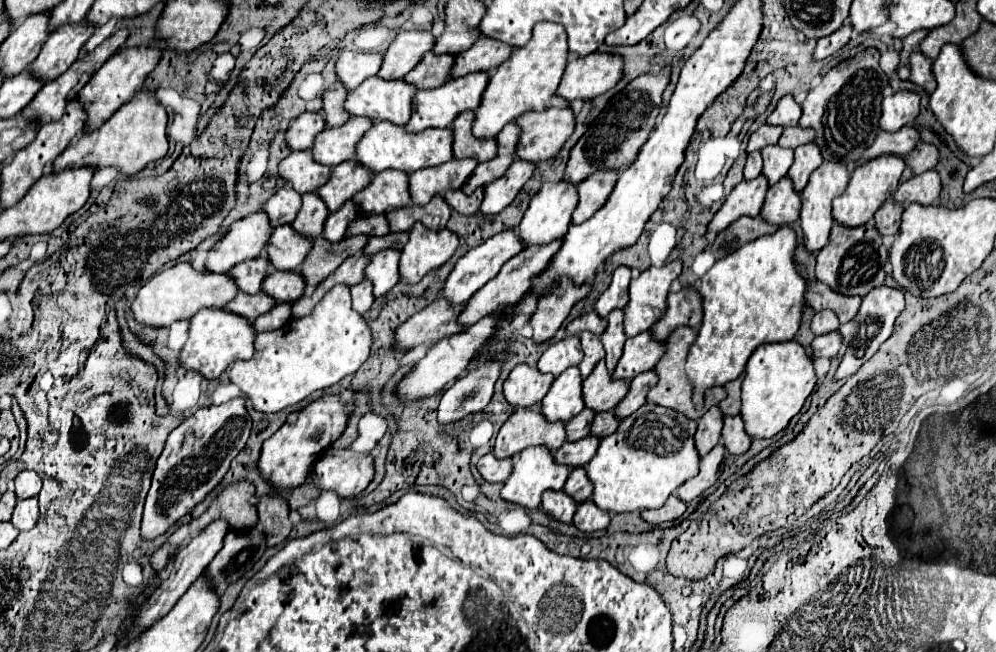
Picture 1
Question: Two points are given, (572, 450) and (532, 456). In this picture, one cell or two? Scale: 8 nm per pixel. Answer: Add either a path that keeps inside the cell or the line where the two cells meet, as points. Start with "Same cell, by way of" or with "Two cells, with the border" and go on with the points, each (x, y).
Two cells, with the border (554, 450), (555, 461), (561, 462), (562, 464), (568, 465), (570, 466), (570, 468), (572, 468)

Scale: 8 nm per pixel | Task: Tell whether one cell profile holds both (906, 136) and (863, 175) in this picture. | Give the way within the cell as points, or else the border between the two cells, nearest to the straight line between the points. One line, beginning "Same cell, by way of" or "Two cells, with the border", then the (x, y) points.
Two cells, with the border (856, 165), (862, 165), (863, 163), (865, 163), (865, 161), (869, 161), (870, 158), (880, 157), (884, 154), (900, 155), (901, 157), (905, 158)

